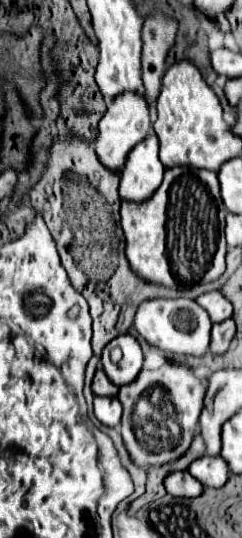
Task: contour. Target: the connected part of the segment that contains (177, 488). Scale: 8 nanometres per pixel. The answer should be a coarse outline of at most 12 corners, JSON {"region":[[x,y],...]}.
{"region":[[170,472],[164,478],[168,494],[200,496],[204,486],[194,476]]}

